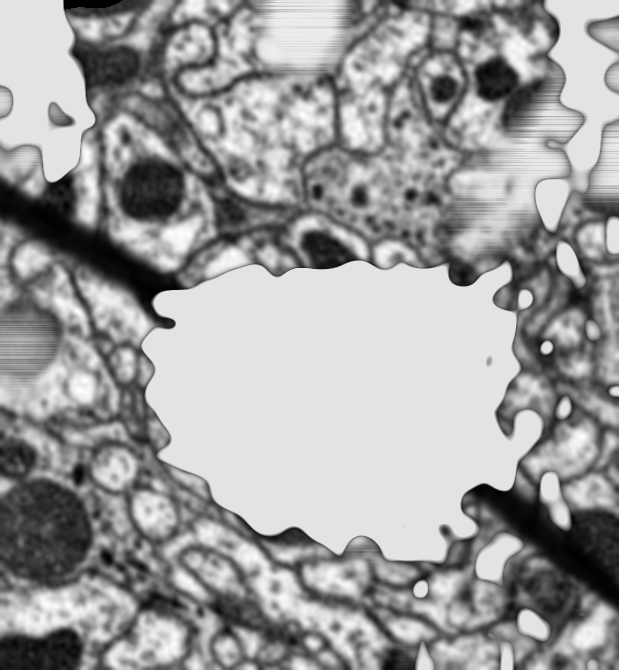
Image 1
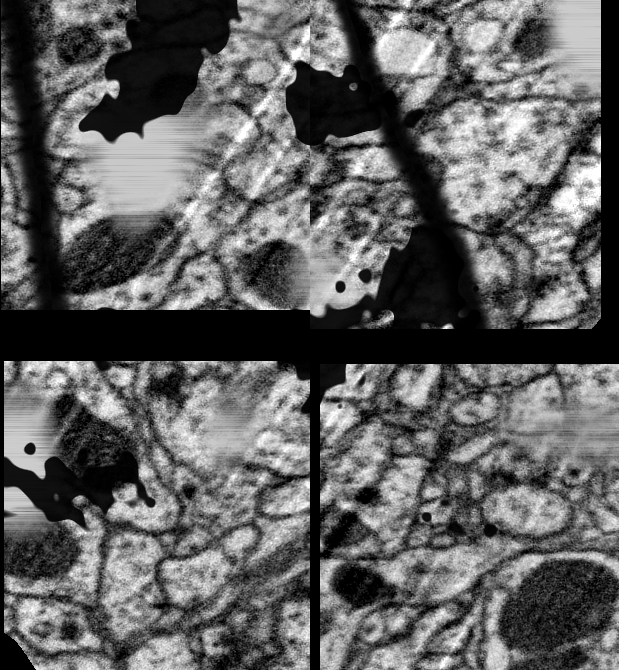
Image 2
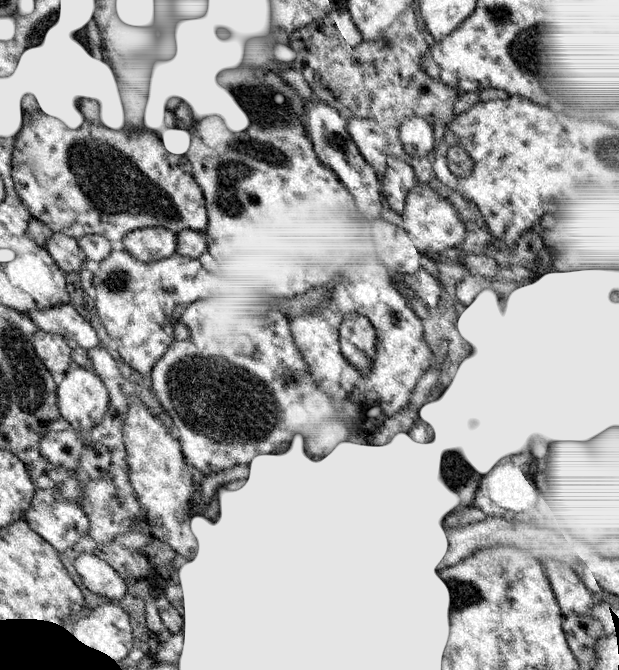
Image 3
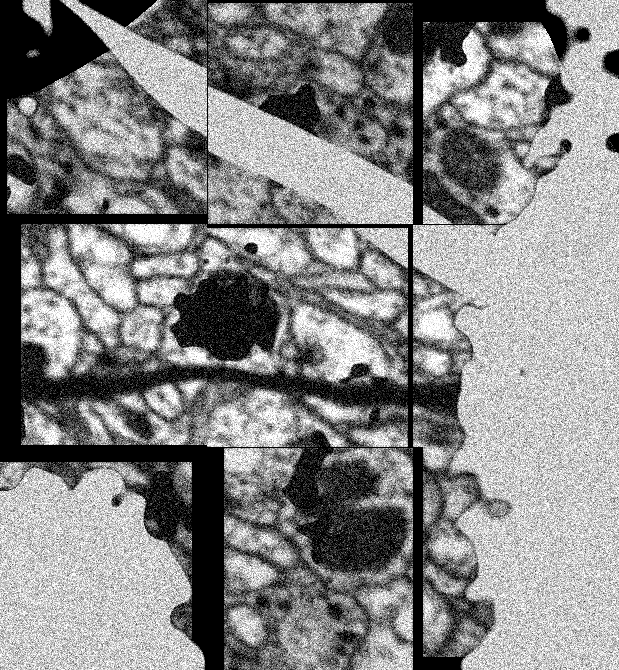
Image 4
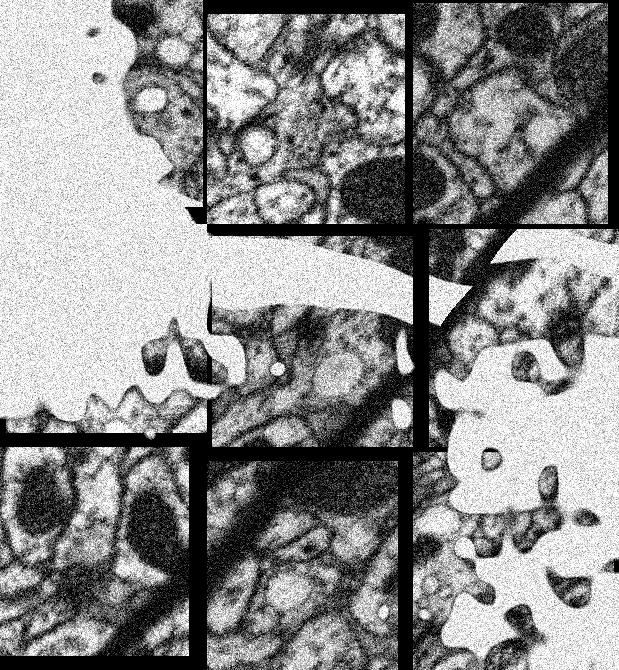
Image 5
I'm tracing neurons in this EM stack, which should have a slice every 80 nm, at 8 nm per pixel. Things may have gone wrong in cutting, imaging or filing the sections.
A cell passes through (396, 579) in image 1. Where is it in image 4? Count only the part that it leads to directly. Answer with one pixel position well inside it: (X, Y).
(162, 289)

